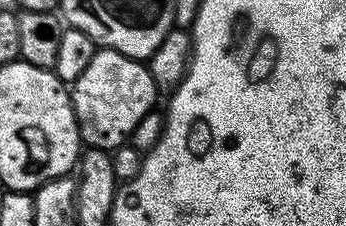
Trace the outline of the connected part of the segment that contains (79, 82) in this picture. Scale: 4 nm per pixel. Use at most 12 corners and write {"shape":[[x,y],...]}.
{"shape":[[97,48],[71,82],[80,140],[116,151],[153,112],[149,66]]}

